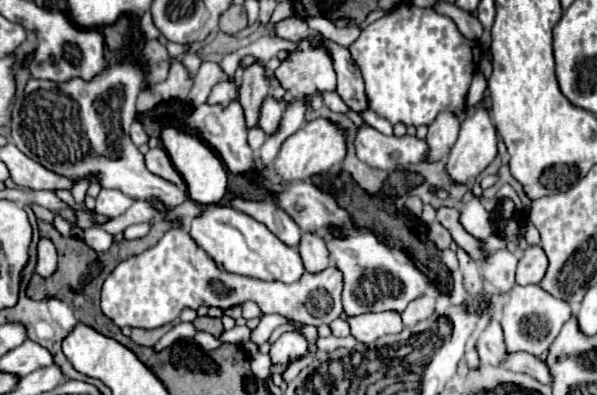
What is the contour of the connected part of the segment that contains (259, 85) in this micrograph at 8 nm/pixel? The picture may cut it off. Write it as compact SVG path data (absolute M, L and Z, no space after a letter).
M254 64L242 74L242 92L240 104L246 118L246 128L258 126L258 110L262 108L264 98L268 96L268 80L264 76L264 68Z

